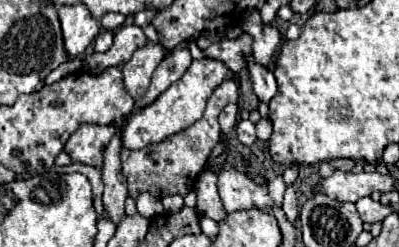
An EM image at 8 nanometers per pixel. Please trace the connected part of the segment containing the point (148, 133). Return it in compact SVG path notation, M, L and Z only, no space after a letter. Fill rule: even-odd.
M211 58L193 60L193 64L183 74L183 78L177 80L177 82L173 82L151 104L139 108L139 110L133 110L119 124L113 122L113 126L119 128L119 132L121 132L121 144L123 144L123 148L139 150L139 148L145 148L147 144L155 144L155 142L165 140L167 136L171 136L171 134L187 128L187 124L193 124L195 120L199 120L203 116L205 104L207 104L209 96L213 94L213 90L223 80L231 80L231 78L233 78L231 68L227 64L223 64L221 60L211 60Z

